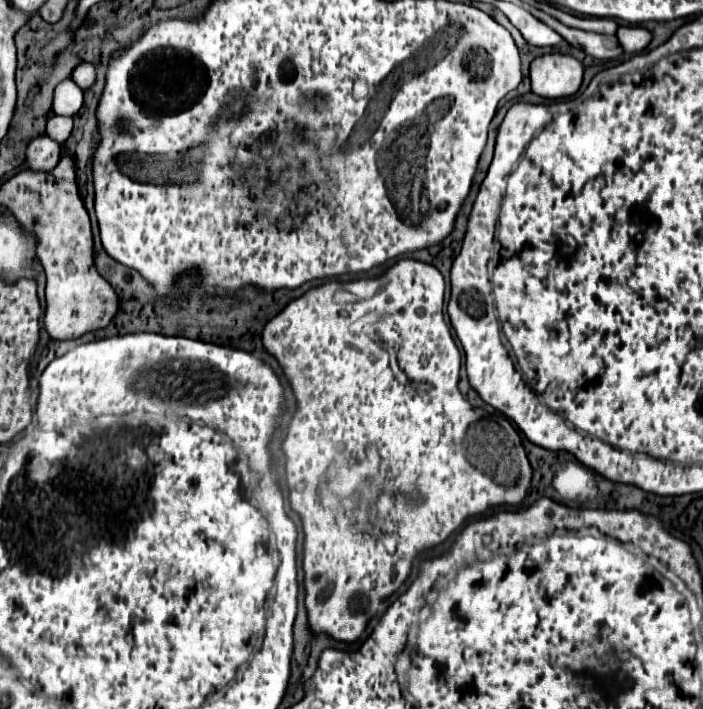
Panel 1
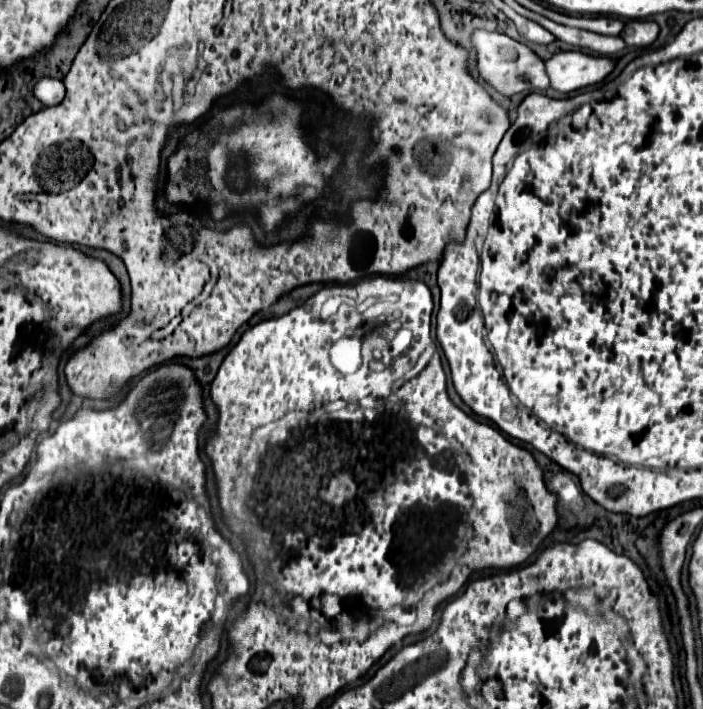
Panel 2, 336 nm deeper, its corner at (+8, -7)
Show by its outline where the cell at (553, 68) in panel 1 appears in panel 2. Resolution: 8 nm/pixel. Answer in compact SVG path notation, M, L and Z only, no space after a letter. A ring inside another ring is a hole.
M559 52L545 60L551 88L563 94L601 82L613 66L615 62L609 58L587 56L583 52Z

